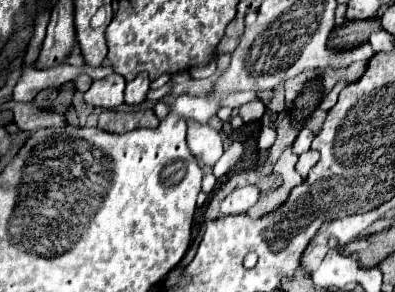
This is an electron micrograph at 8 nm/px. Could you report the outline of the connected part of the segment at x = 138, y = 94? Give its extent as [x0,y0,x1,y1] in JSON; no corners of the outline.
[124,72,150,104]

